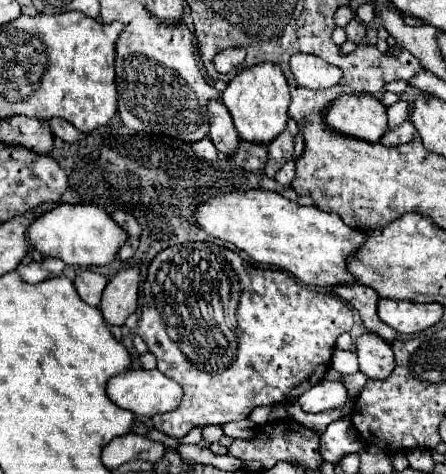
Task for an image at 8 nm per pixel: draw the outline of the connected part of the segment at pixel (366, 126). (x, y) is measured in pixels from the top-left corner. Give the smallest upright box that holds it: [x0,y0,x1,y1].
[326,93,388,143]

